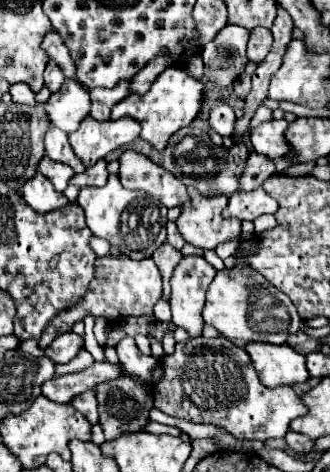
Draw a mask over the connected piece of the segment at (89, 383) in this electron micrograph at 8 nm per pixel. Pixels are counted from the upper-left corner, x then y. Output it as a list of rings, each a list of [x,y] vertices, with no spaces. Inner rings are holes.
[[[108,360],[104,362],[94,362],[90,368],[76,372],[76,374],[66,374],[62,378],[52,378],[42,386],[42,394],[60,404],[70,404],[70,400],[90,388],[96,388],[98,384],[106,380],[116,380],[124,376],[120,364],[110,364]]]

